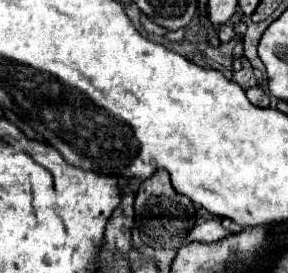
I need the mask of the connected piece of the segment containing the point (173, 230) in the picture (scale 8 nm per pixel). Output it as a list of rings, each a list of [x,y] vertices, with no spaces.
[[[158,170],[158,174],[154,174],[154,178],[148,178],[146,182],[140,184],[140,188],[136,192],[134,212],[136,212],[136,216],[134,216],[136,228],[140,232],[142,242],[154,250],[182,248],[186,244],[188,232],[196,224],[194,204],[170,186],[170,178],[168,178],[166,170]]]

